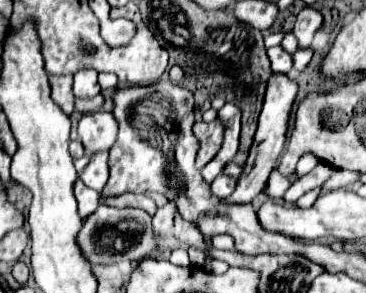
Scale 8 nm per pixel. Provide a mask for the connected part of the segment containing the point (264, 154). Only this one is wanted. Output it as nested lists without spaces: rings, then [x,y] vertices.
[[[273,74],[273,76],[269,78],[269,82],[267,82],[267,92],[265,92],[265,102],[263,102],[263,110],[261,110],[261,116],[259,116],[259,128],[257,128],[257,132],[255,132],[249,158],[247,158],[247,162],[245,162],[245,166],[243,166],[243,172],[241,172],[241,176],[239,176],[239,180],[237,180],[235,192],[233,192],[229,198],[221,200],[221,202],[225,202],[225,206],[249,204],[249,202],[253,202],[253,198],[265,188],[271,170],[275,168],[279,156],[281,156],[283,150],[285,150],[287,128],[289,128],[289,116],[291,116],[291,110],[293,110],[297,92],[299,92],[299,84],[297,84],[295,80],[291,80],[289,76],[285,76],[285,74]]]

